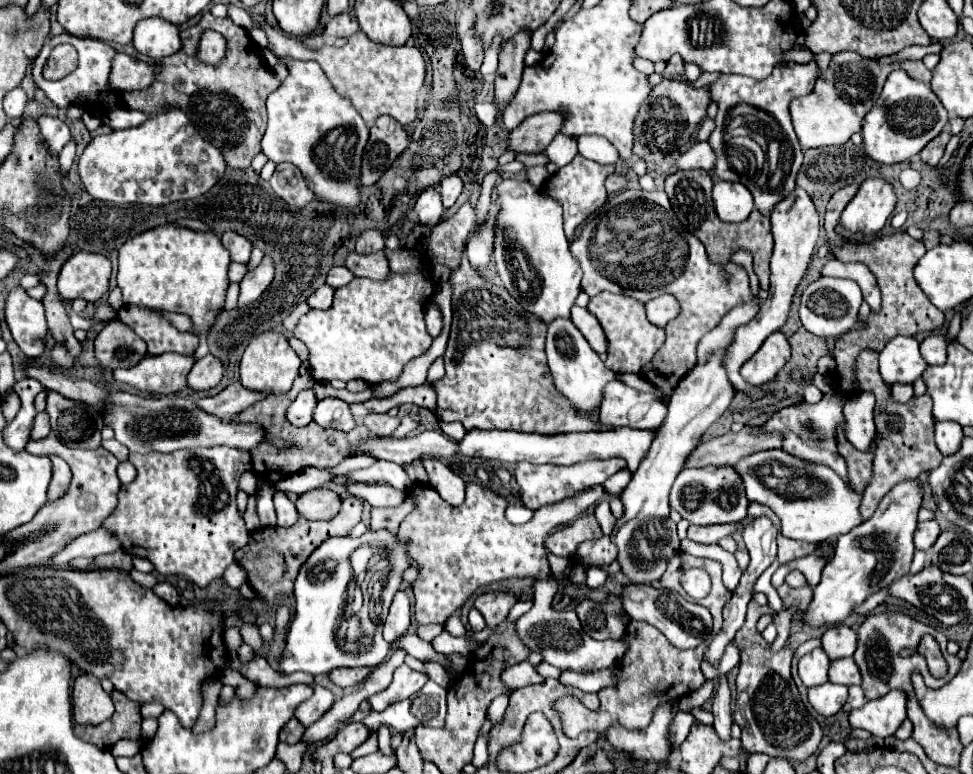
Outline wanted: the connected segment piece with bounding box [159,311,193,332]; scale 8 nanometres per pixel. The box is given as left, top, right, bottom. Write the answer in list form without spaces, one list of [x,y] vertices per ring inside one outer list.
[[[159,311],[159,313],[168,321],[170,321],[179,331],[191,331],[193,325],[189,316],[185,314],[171,313],[165,311]]]

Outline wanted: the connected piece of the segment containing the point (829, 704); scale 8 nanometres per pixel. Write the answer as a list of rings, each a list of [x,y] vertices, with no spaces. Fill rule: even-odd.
[[[832,682],[814,686],[808,690],[808,700],[810,700],[812,708],[822,716],[832,716],[832,714],[840,712],[846,698],[848,698],[848,688],[832,684]]]

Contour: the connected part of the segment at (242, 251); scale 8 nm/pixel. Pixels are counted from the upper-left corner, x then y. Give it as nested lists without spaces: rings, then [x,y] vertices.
[[[224,232],[222,234],[222,244],[230,252],[234,262],[242,262],[242,264],[248,262],[252,246],[250,246],[250,242],[244,236],[240,236],[236,232]]]

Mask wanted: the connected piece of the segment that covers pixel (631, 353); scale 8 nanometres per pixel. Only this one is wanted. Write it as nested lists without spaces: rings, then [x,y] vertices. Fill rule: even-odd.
[[[600,292],[598,296],[590,298],[588,310],[598,318],[604,328],[604,334],[608,338],[608,358],[604,364],[614,372],[640,372],[644,364],[650,364],[652,356],[660,350],[666,340],[664,328],[656,328],[646,318],[644,304],[632,296]]]

